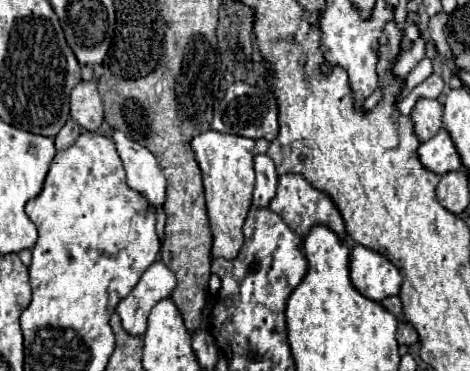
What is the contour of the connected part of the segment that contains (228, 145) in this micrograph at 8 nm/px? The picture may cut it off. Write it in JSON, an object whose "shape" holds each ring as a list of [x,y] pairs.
{"shape":[[[216,130],[200,132],[192,140],[192,150],[194,150],[196,162],[202,170],[202,178],[204,178],[206,208],[208,208],[210,228],[212,228],[212,236],[214,236],[214,244],[212,244],[214,258],[232,260],[238,256],[238,252],[244,244],[242,226],[244,226],[246,214],[250,210],[252,190],[254,190],[252,148],[254,148],[254,140],[248,140],[244,136],[234,136],[234,134],[222,134]]]}

